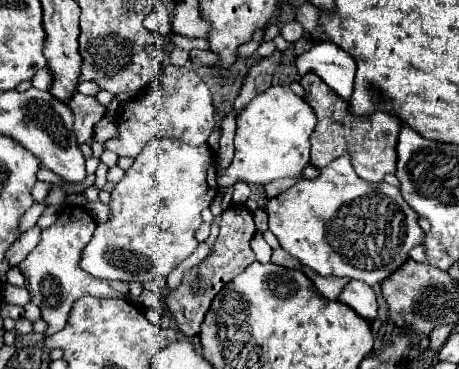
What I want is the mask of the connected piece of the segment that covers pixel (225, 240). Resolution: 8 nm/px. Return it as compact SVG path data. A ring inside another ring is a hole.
M230 205L222 213L222 225L220 225L218 239L214 243L214 251L204 261L200 261L196 267L188 269L184 273L180 285L174 291L170 291L168 297L166 297L166 305L172 313L172 317L176 319L176 325L178 325L180 333L184 333L186 337L198 335L202 319L204 319L206 311L210 309L210 303L216 297L216 293L228 281L232 281L236 275L240 275L250 263L256 261L256 257L250 249L250 239L254 237L254 233L256 233L254 217L244 205Z

